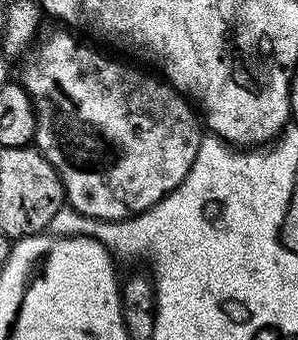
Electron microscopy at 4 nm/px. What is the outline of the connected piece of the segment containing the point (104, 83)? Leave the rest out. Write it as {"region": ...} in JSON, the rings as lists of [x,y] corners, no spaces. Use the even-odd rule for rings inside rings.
{"region":[[[62,31],[53,33],[23,68],[21,83],[34,100],[37,113],[34,147],[57,170],[70,207],[94,220],[126,220],[164,200],[189,174],[201,139],[200,117],[158,75],[110,60],[97,49],[78,44],[70,31]]]}

